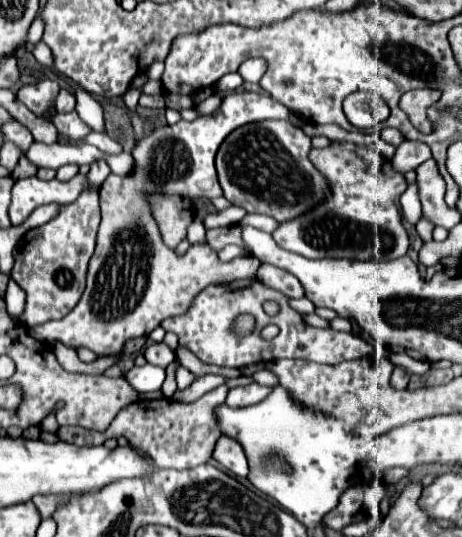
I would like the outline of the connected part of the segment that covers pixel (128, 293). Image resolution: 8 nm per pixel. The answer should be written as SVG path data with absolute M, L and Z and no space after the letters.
M241 86L233 93L223 96L221 106L209 114L201 116L193 122L179 120L173 126L163 126L155 128L149 136L141 138L135 148L133 148L133 158L135 158L135 170L127 178L119 178L115 174L109 174L109 178L103 182L99 196L101 196L101 226L97 234L97 248L95 254L89 262L89 272L87 272L87 288L79 300L79 304L61 320L51 320L45 322L43 326L35 326L29 330L31 336L37 336L45 344L53 342L63 342L69 348L85 346L97 356L109 356L109 354L123 354L123 346L131 338L141 338L149 336L165 318L171 316L183 316L195 296L207 288L209 284L229 284L239 278L253 278L259 260L255 256L249 258L235 258L231 262L221 262L217 258L217 252L205 242L205 244L191 244L189 250L179 256L175 250L163 244L161 234L157 224L153 222L153 216L149 212L149 204L145 200L147 192L165 192L165 194L179 194L187 198L195 196L205 196L205 198L217 198L223 196L221 186L217 182L217 172L215 172L215 154L219 144L239 126L249 124L249 122L259 122L267 118L287 118L289 110L273 100L267 94L259 92L249 92L241 90Z

